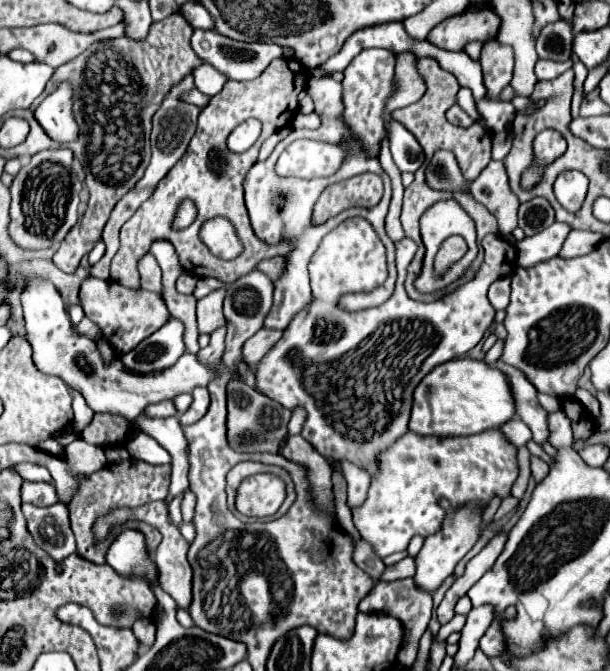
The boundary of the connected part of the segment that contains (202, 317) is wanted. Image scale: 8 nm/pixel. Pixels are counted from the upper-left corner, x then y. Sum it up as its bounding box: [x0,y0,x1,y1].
[196,289,225,334]

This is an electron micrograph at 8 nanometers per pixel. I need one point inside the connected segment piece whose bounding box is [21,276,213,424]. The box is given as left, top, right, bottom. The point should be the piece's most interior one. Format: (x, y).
(59, 350)

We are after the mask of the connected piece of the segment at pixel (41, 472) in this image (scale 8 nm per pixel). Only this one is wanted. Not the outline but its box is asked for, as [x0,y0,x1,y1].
[15,464,53,482]

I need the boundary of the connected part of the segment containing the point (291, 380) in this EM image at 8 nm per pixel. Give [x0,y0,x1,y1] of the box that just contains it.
[253,216,517,474]

